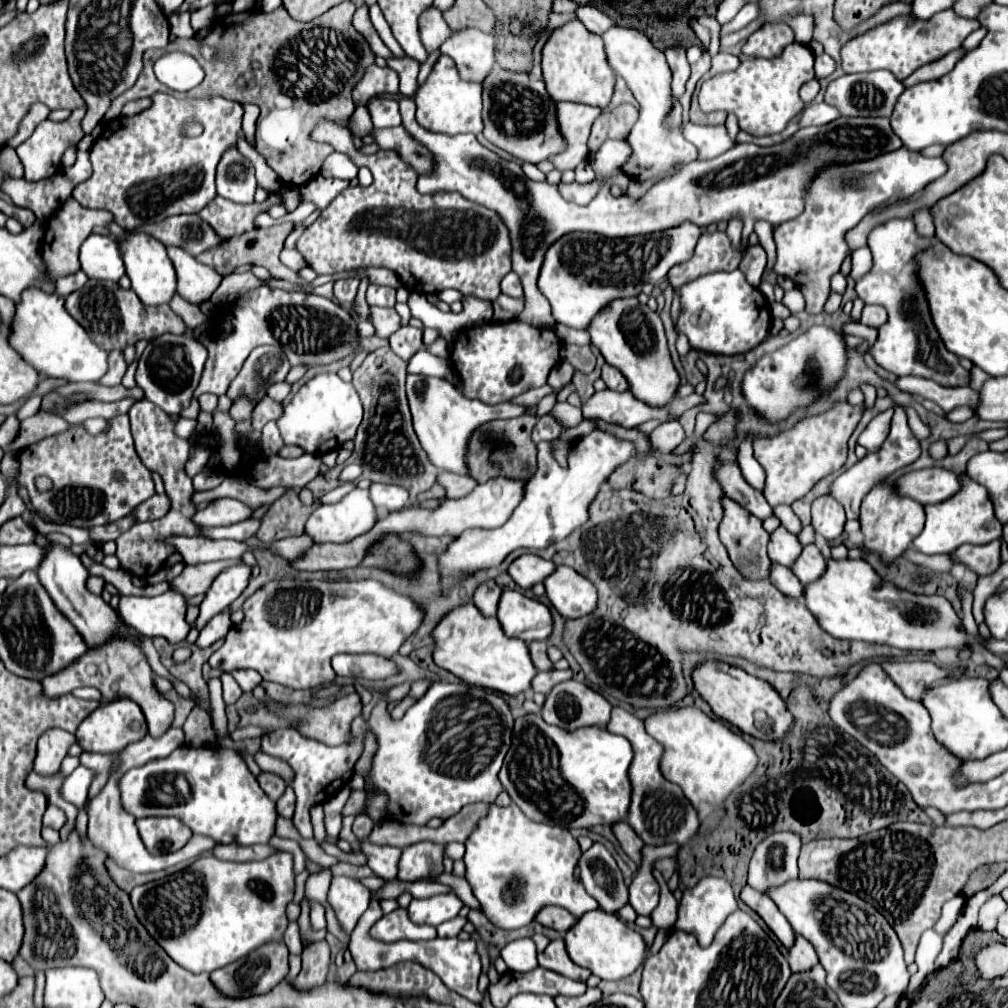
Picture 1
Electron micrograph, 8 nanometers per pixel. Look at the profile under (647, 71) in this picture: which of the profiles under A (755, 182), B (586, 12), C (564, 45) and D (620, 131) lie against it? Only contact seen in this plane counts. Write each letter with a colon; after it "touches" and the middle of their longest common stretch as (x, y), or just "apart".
A: touches (679, 170)
B: touches (607, 29)
C: touches (606, 56)
D: touches (633, 124)

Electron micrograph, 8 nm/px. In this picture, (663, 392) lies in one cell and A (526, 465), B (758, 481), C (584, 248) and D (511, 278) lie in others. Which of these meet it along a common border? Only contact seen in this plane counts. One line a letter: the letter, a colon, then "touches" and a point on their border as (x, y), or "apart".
A: apart
B: apart
C: touches (606, 305)
D: apart

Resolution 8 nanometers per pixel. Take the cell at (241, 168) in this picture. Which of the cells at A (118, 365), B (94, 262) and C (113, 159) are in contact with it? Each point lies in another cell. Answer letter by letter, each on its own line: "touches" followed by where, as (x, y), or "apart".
A: apart
B: apart
C: touches (216, 167)

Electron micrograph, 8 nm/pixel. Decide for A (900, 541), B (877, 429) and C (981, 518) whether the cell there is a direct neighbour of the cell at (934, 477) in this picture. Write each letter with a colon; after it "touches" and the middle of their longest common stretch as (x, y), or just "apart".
A: touches (906, 495)
B: apart
C: touches (951, 496)

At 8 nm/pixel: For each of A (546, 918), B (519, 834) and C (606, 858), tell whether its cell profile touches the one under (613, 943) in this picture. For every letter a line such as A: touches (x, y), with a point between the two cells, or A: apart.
A: touches (570, 927)
B: touches (588, 911)
C: touches (606, 911)

